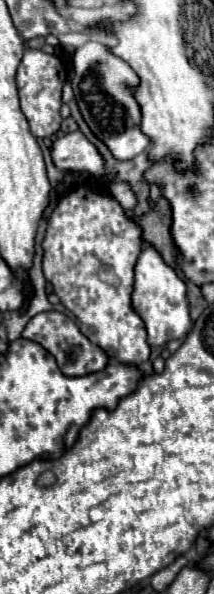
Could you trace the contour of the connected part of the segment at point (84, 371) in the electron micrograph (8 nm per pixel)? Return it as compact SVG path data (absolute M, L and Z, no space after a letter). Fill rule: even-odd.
M57 311L35 315L27 323L27 327L23 329L23 337L43 345L57 359L57 365L61 367L61 373L69 375L69 377L79 377L79 375L89 375L89 373L101 371L109 361L107 353L101 351L101 347L93 345L85 335L81 335L81 331L79 331L79 327L73 319L69 319L67 315L57 313Z

